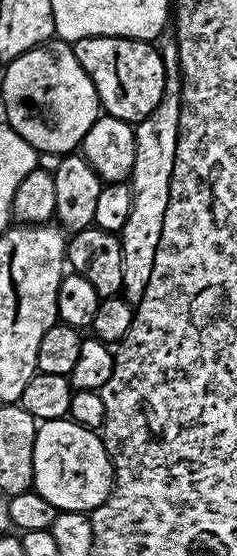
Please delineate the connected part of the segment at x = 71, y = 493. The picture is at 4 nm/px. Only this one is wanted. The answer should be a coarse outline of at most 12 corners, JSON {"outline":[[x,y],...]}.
{"outline":[[45,420],[33,442],[34,491],[90,514],[113,487],[98,431]]}

